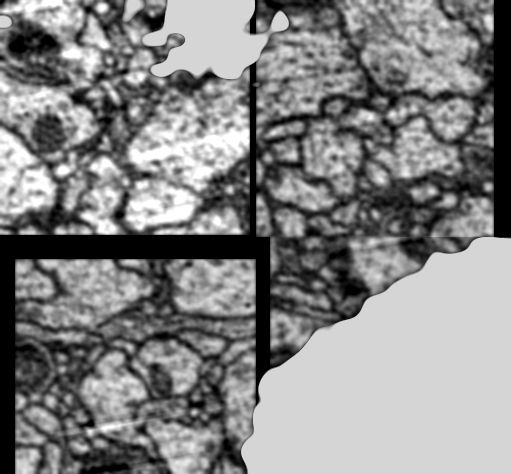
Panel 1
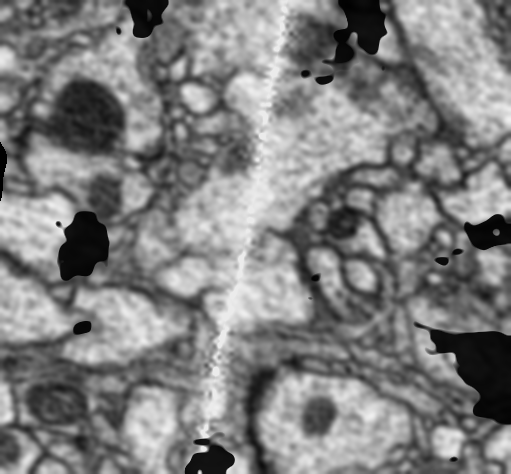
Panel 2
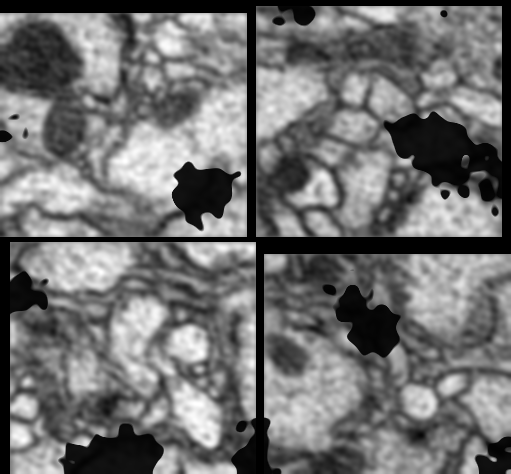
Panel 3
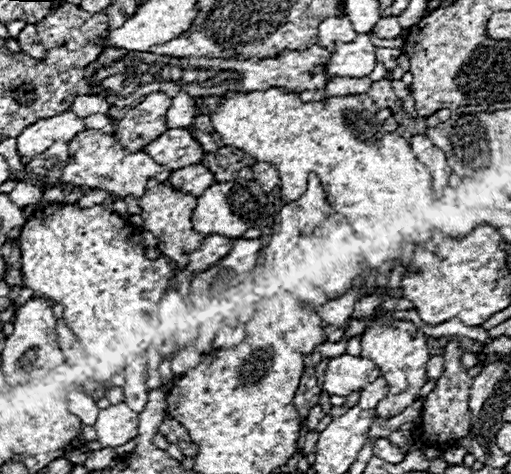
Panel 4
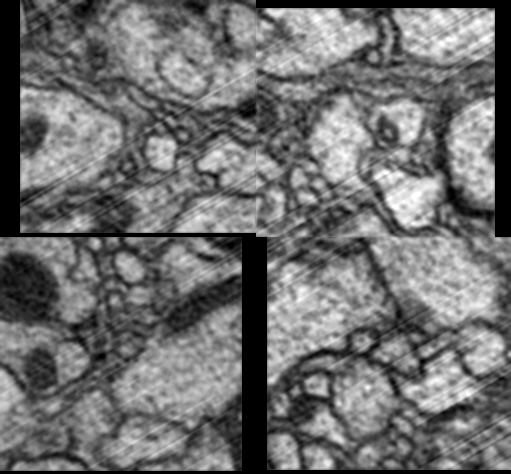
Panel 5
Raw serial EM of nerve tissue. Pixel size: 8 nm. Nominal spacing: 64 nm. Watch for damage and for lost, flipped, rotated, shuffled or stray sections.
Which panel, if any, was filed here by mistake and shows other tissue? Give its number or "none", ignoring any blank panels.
none

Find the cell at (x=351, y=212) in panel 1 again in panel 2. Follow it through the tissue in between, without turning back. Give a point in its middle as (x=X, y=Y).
(x=405, y=274)

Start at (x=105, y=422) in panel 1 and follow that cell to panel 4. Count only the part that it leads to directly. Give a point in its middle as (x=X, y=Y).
(x=398, y=349)

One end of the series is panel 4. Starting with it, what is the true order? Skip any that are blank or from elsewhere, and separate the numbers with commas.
4, 3, 2, 5, 1

